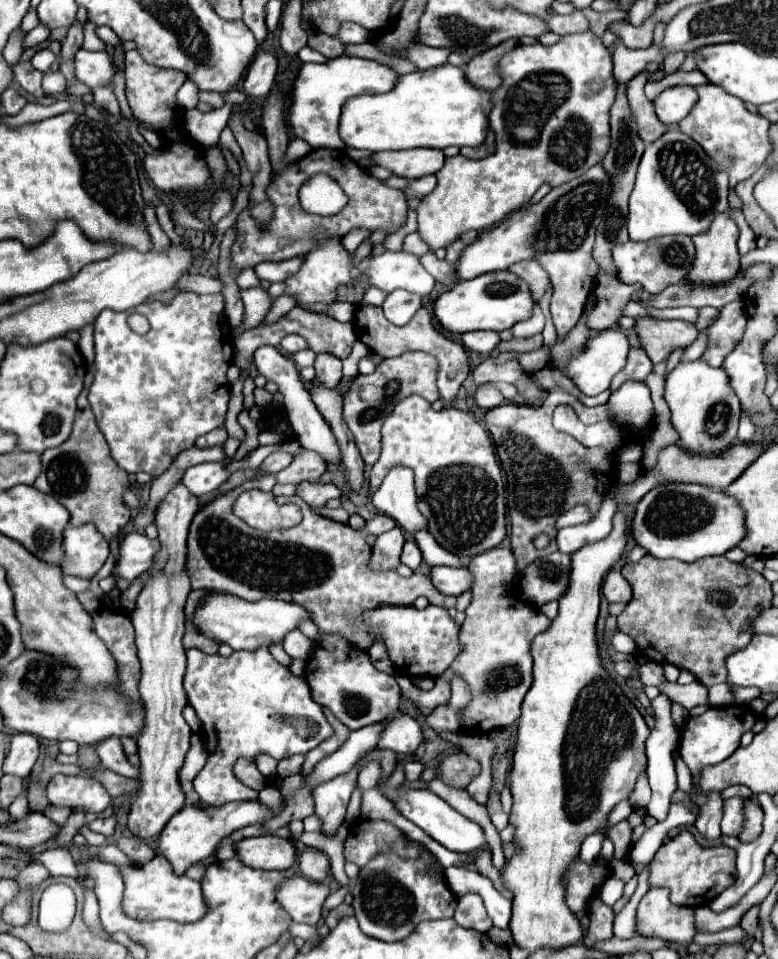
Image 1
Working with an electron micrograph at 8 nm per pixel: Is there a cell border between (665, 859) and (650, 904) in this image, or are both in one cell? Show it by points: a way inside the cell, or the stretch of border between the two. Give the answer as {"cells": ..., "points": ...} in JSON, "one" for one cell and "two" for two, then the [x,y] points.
{"cells":"two","points":[[650,887],[666,887],[667,891],[669,891],[669,899],[674,904],[677,904],[678,906],[689,906],[690,908],[695,909]]}

